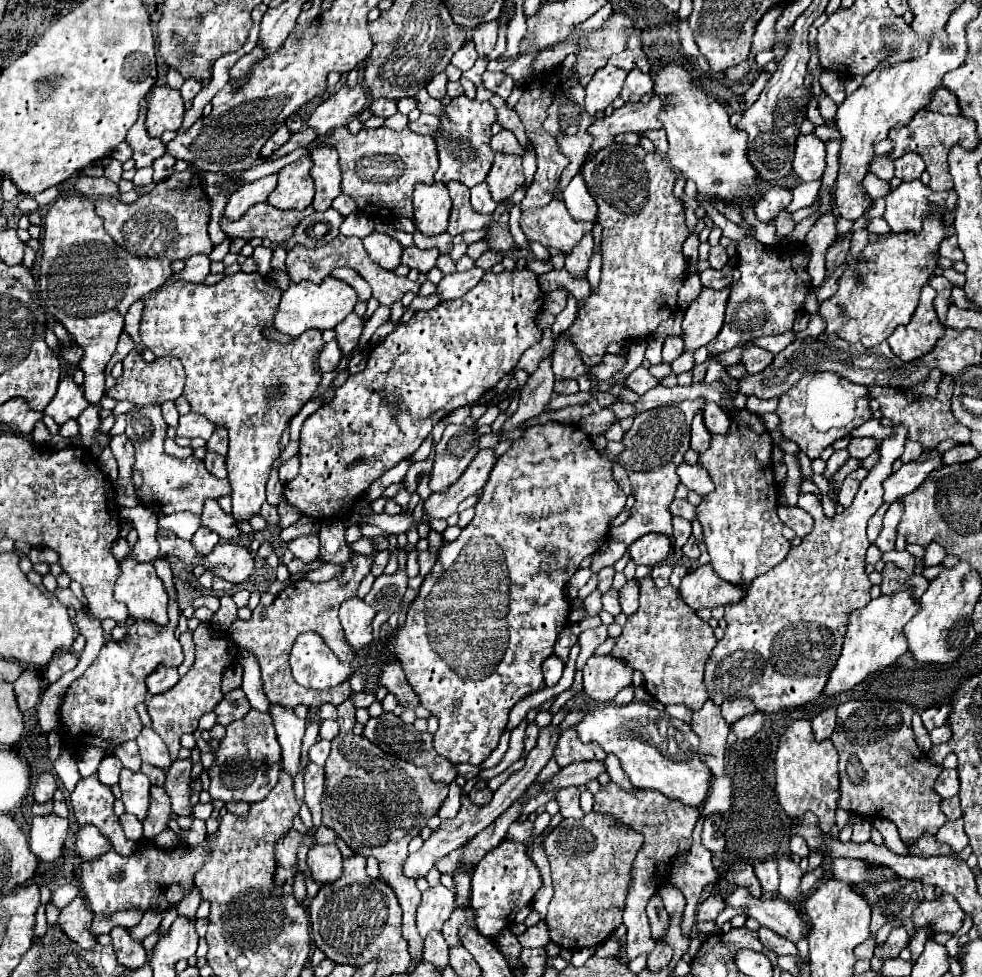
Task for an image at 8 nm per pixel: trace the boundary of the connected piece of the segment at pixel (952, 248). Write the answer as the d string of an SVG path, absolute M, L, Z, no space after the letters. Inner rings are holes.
M955 236L943 238L943 242L939 246L939 254L945 256L945 258L949 258L949 260L963 260L963 252L957 246L957 238Z

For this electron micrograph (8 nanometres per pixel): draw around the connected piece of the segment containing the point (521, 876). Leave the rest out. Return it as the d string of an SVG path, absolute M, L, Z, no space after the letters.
M511 840L501 842L501 846L487 852L479 864L473 868L471 880L471 906L477 910L477 930L491 938L507 928L515 914L531 906L533 896L541 888L541 874L535 862L531 860L525 844L515 844Z

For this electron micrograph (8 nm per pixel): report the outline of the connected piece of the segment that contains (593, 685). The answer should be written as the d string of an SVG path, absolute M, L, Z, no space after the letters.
M611 654L591 656L583 666L583 690L597 702L613 700L623 688L635 688L631 684L633 668Z

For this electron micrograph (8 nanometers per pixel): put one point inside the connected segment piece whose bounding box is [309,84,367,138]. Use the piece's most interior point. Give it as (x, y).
(348, 102)

